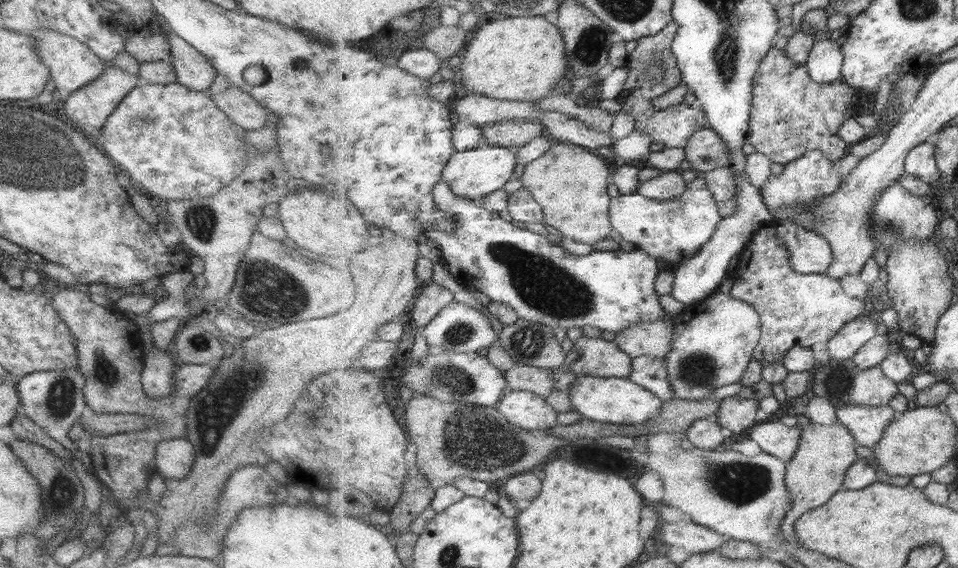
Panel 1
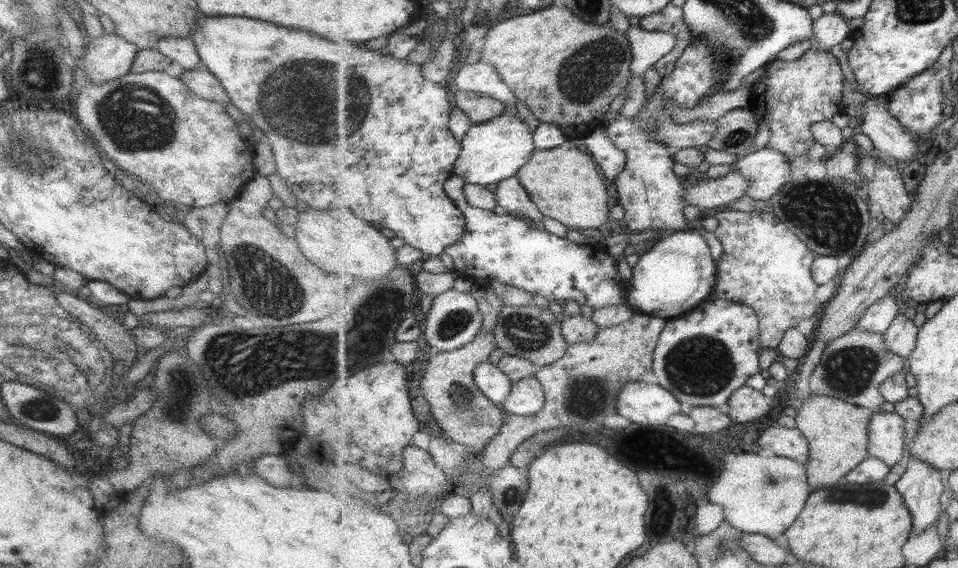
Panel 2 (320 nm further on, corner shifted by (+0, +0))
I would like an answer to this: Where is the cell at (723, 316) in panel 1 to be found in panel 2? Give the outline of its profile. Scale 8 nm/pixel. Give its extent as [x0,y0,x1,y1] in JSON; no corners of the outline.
[653,297,760,409]

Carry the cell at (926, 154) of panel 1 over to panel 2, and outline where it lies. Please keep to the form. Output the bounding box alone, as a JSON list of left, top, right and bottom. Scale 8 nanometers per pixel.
[857,94,919,160]

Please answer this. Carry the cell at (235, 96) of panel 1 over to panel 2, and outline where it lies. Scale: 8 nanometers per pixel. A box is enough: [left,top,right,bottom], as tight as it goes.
[178,69,230,106]

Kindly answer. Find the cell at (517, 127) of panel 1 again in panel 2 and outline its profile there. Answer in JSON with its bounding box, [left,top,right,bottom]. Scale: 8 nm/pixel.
[452,90,505,125]

